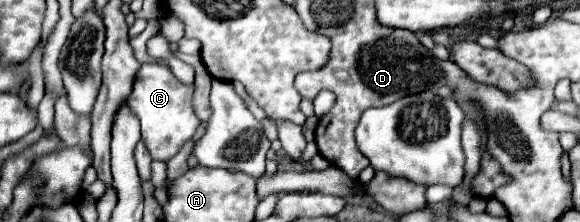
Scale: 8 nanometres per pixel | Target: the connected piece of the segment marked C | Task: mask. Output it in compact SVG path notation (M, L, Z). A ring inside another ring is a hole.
M143 64L135 76L129 110L141 120L141 140L153 160L167 162L193 138L201 120L193 110L193 86L179 82L167 66Z

